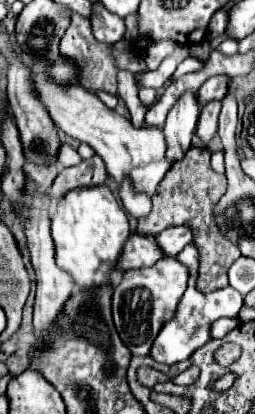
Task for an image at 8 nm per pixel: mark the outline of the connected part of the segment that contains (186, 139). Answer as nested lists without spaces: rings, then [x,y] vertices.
[[[186,91],[178,97],[174,107],[170,109],[164,125],[164,135],[168,143],[168,157],[174,161],[180,161],[184,153],[190,149],[192,133],[196,129],[200,115],[198,107],[198,93]]]

